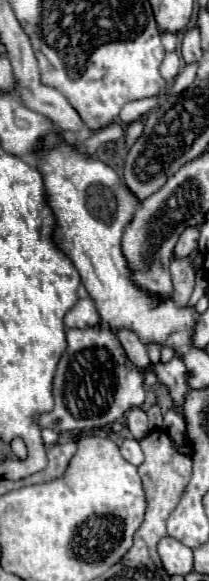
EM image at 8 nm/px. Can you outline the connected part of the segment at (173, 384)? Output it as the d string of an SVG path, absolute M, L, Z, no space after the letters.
M93 326L93 328L83 328L83 330L77 330L77 328L67 330L67 350L65 350L63 356L61 356L61 360L59 360L59 364L57 364L57 370L55 370L55 378L53 378L53 400L55 400L55 408L53 408L51 412L41 414L39 420L37 420L37 424L39 424L39 428L51 428L51 430L55 430L55 432L63 432L63 430L85 430L85 428L101 428L101 426L105 426L105 424L111 424L111 422L119 420L127 410L137 408L137 406L141 406L141 404L144 403L144 378L145 375L149 373L155 373L158 381L171 390L171 398L175 400L175 404L179 406L179 412L181 412L181 406L183 406L183 400L185 400L185 394L187 394L187 386L185 386L185 382L187 382L187 378L185 378L185 362L183 362L181 356L173 356L173 360L167 362L167 364L163 364L161 361L155 364L150 363L148 368L144 372L141 372L137 366L133 366L133 362L129 362L129 358L127 358L127 354L123 352L123 348L121 348L117 336L115 336L107 326Z

